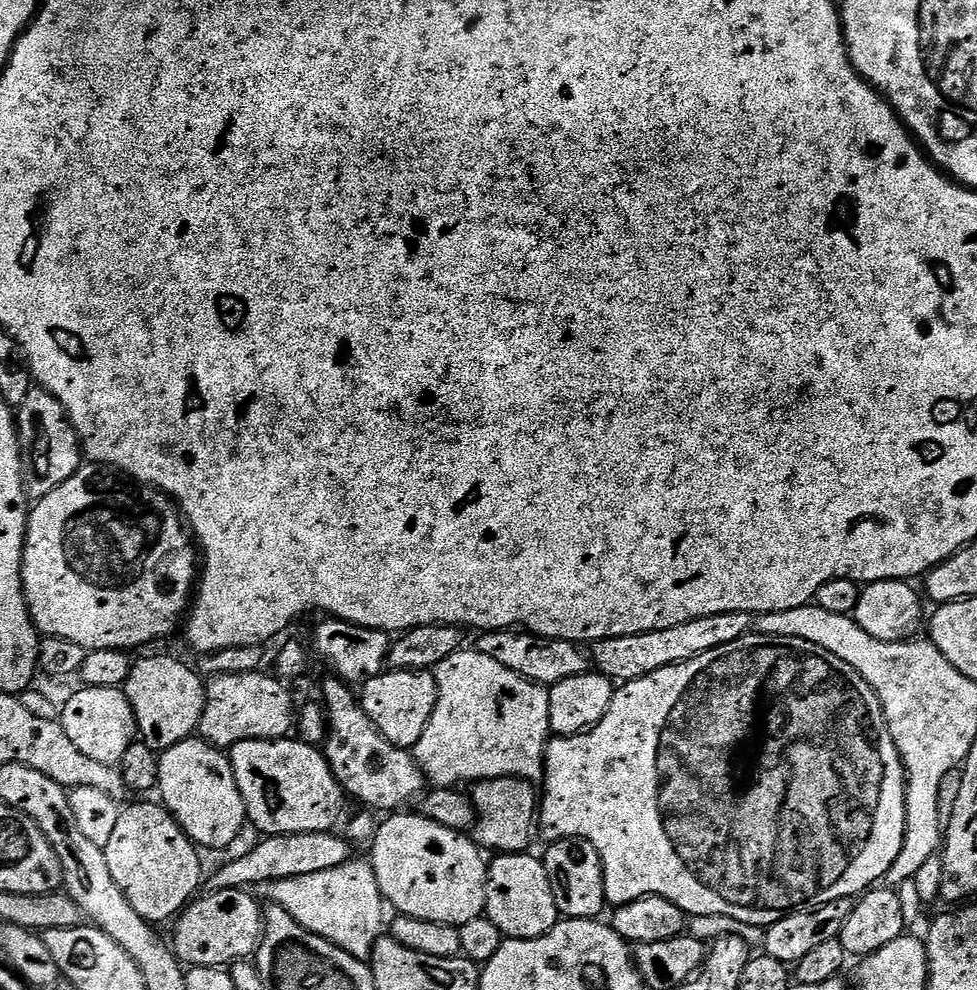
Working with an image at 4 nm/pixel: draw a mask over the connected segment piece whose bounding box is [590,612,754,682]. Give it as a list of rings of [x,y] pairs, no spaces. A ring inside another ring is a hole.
[[[750,612],[710,614],[687,620],[678,626],[670,626],[666,630],[593,640],[590,644],[590,660],[601,676],[609,677],[616,682],[627,682],[642,678],[646,674],[654,674],[654,670],[681,664],[698,654],[706,654],[706,650],[726,646],[726,642],[738,642],[738,638],[749,635],[753,628],[754,616]]]

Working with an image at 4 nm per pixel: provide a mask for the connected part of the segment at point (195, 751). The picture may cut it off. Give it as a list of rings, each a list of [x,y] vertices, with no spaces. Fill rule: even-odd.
[[[189,738],[159,753],[159,799],[193,844],[204,848],[228,848],[246,828],[246,813],[232,761],[203,738]]]

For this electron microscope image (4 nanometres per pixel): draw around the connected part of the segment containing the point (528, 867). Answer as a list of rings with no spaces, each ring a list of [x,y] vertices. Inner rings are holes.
[[[532,854],[495,857],[496,861],[488,864],[488,889],[486,890],[487,918],[498,926],[505,937],[514,940],[533,940],[545,936],[561,919],[550,878],[544,869],[543,859],[532,857]]]

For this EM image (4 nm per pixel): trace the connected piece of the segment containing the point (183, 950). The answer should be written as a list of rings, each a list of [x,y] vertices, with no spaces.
[[[227,888],[193,899],[179,913],[176,933],[170,936],[177,958],[193,968],[224,968],[255,957],[264,936],[264,908],[252,894],[242,888]]]

